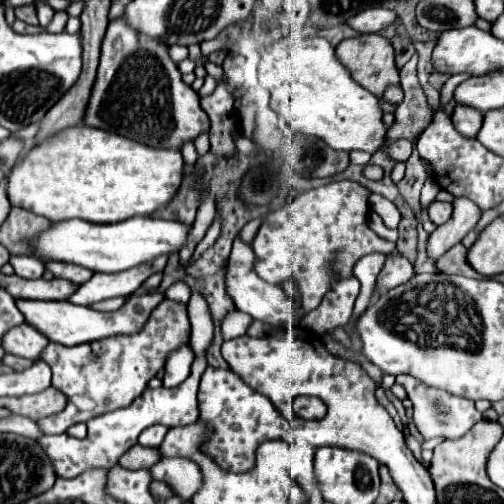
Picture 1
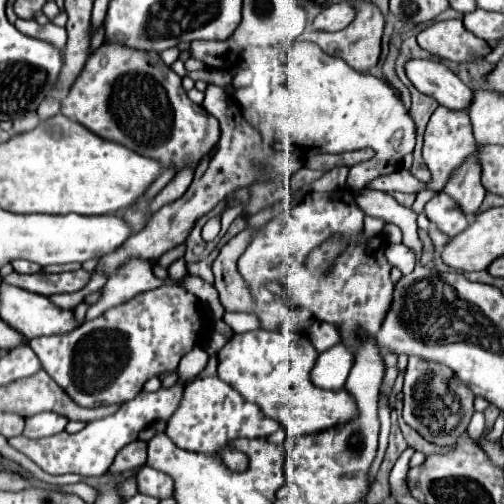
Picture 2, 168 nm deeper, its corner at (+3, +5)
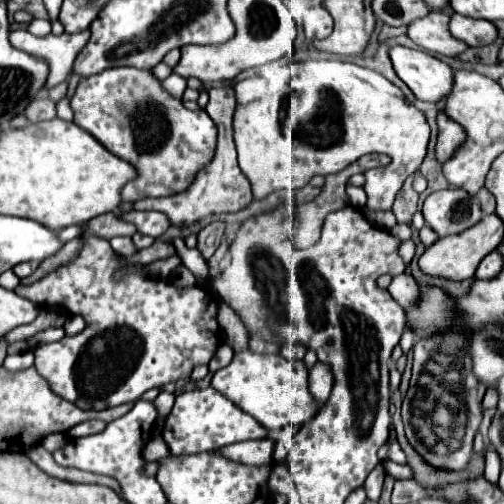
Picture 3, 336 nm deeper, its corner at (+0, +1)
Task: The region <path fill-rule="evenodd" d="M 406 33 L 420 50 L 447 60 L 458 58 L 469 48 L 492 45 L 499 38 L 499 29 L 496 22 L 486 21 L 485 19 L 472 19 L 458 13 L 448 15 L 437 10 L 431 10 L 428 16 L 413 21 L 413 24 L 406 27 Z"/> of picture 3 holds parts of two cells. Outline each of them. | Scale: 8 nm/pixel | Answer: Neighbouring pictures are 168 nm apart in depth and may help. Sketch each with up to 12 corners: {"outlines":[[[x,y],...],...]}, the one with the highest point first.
{"outlines":[[[431,10],[406,33],[420,50],[458,58],[469,45],[449,31],[451,16]],[[450,16],[449,31],[469,48],[499,38],[496,22]]]}

